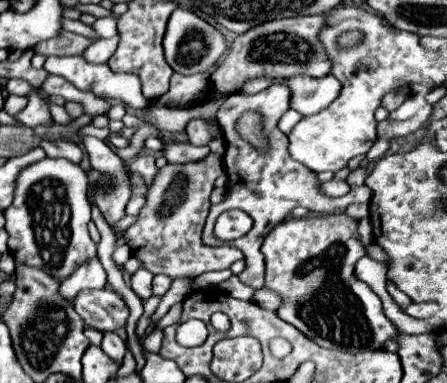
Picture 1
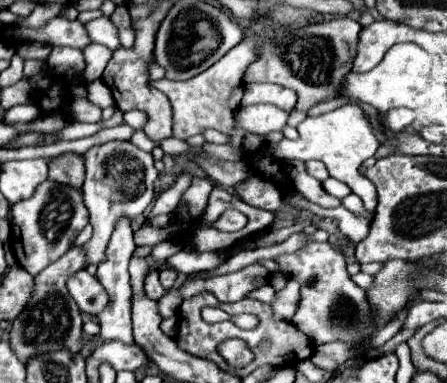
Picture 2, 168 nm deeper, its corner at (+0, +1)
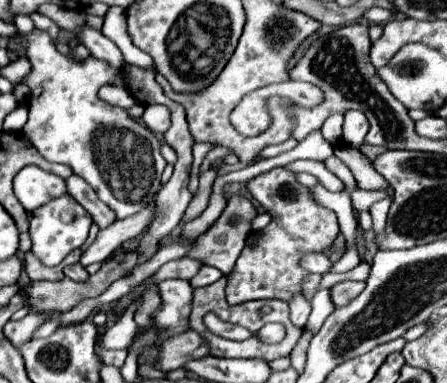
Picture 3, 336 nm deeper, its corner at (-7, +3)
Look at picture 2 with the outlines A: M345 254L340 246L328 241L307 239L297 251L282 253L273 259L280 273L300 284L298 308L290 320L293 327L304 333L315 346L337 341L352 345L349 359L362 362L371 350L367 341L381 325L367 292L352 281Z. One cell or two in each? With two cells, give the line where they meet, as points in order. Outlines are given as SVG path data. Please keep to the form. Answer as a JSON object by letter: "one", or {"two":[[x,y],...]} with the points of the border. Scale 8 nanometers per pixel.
{"A":"one"}

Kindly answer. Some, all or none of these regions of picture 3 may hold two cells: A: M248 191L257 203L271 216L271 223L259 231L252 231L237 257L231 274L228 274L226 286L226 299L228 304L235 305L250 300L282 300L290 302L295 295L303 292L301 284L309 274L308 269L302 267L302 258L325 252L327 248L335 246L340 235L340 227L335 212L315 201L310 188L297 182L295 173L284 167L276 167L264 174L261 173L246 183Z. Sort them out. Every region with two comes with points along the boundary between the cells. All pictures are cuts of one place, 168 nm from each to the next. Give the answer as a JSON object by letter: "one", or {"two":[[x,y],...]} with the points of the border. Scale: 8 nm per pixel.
{"A":"one"}

